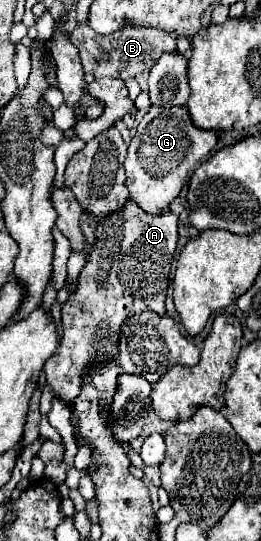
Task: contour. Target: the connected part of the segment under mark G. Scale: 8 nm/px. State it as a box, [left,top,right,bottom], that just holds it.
[124,107,216,215]

